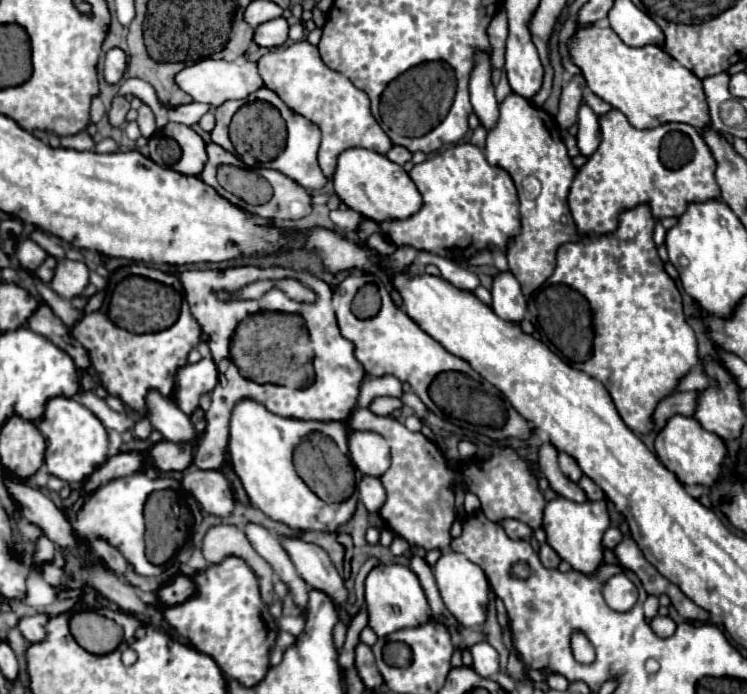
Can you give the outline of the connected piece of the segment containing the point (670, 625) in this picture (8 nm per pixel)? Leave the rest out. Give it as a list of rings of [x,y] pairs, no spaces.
[[[654,617],[650,621],[650,627],[658,637],[670,637],[676,631],[676,623],[670,617]]]

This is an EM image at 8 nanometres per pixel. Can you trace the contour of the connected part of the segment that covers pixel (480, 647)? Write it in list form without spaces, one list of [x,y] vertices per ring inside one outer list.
[[[476,643],[474,647],[470,647],[470,651],[474,657],[472,667],[480,677],[492,677],[498,673],[498,653],[490,643]]]

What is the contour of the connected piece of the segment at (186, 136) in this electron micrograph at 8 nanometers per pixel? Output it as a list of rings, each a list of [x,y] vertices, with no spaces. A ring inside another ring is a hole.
[[[172,121],[162,127],[162,133],[176,139],[176,143],[182,149],[182,157],[172,169],[182,175],[200,175],[206,163],[206,145],[202,137],[188,125]]]

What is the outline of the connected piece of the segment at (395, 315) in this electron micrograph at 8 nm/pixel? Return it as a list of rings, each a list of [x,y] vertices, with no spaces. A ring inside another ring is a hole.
[[[352,273],[333,289],[332,307],[338,317],[338,327],[346,339],[350,339],[356,345],[356,357],[364,365],[366,373],[372,377],[382,375],[394,375],[400,381],[408,381],[412,385],[412,391],[422,399],[422,403],[438,415],[438,407],[428,397],[428,387],[432,379],[438,373],[444,371],[460,371],[472,377],[478,377],[478,373],[460,357],[448,353],[438,341],[434,341],[428,333],[424,333],[406,313],[402,313],[390,297],[389,285],[380,279],[379,275],[372,273]],[[368,282],[375,282],[378,285],[378,293],[381,298],[380,313],[374,319],[360,321],[352,315],[351,301],[355,296],[355,288],[361,288]]]

